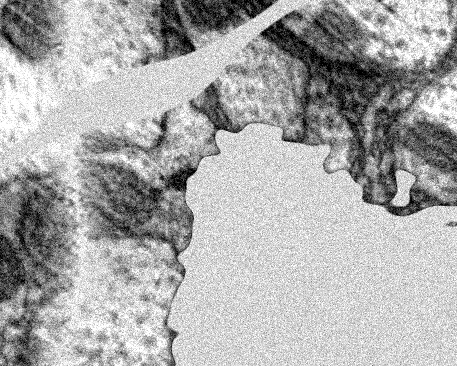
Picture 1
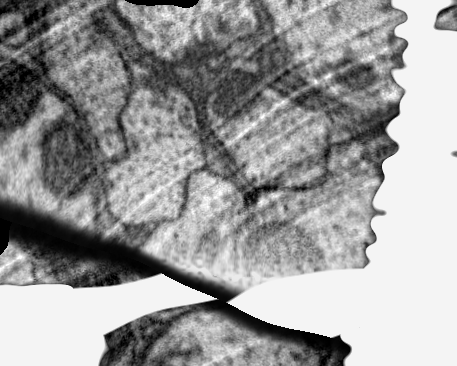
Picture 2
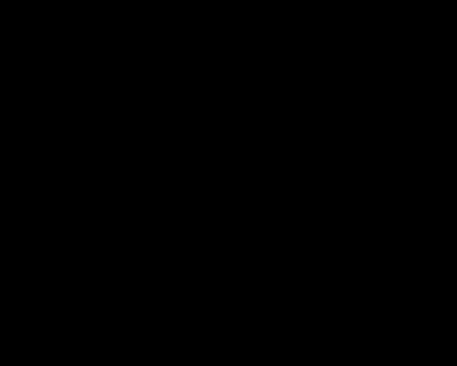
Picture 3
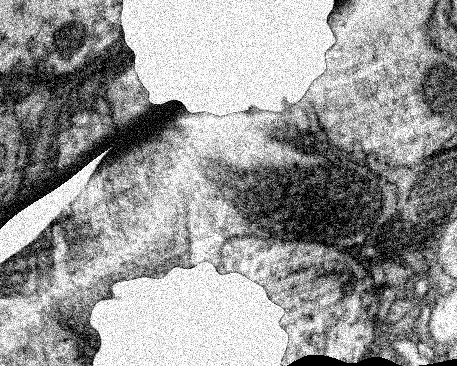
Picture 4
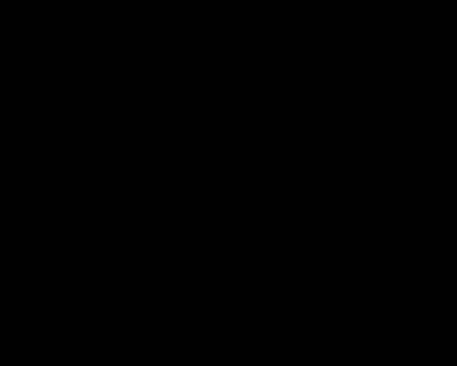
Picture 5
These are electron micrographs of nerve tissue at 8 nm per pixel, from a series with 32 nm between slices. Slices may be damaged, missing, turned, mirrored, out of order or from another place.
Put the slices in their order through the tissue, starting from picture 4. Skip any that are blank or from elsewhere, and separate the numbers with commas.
4, 2, 1

